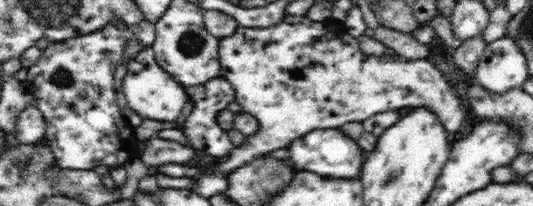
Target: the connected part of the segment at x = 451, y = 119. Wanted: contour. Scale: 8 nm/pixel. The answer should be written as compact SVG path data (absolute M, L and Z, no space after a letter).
M286 16L280 23L268 28L249 28L238 26L236 33L220 39L219 64L221 76L227 79L235 91L235 101L241 105L244 113L253 115L258 120L258 131L246 136L244 143L234 147L226 160L215 165L194 167L180 163L164 163L156 172L170 177L196 179L198 174L210 173L224 178L240 166L248 165L254 159L269 154L277 149L285 149L291 141L305 133L319 129L334 129L352 122L363 122L377 113L399 110L408 106L424 105L436 112L444 127L457 137L465 126L467 112L454 94L452 85L444 74L430 64L428 59L410 60L399 55L372 57L366 55L344 29L326 27L324 21L312 21L308 16Z

